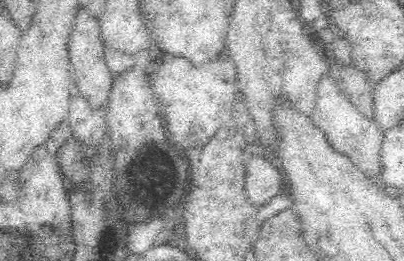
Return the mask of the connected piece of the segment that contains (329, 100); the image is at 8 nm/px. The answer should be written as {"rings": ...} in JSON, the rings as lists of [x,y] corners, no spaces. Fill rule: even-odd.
{"rings":[[[331,76],[325,77],[319,89],[319,99],[317,107],[313,113],[313,123],[327,135],[327,143],[333,147],[333,151],[345,155],[359,171],[363,171],[371,179],[379,179],[381,173],[385,171],[383,161],[381,161],[381,143],[383,143],[383,131],[371,125],[361,113],[357,113],[355,107],[349,105],[345,97],[341,97],[337,85],[333,83]]]}

